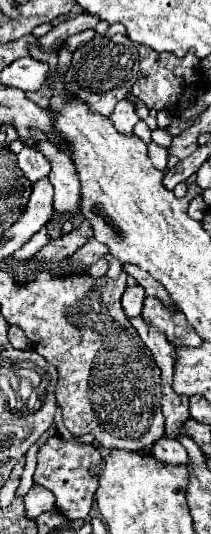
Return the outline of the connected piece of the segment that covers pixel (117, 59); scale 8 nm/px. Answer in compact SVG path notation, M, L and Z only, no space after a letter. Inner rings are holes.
M95 35L93 41L81 45L73 53L73 61L67 69L67 91L83 101L89 103L91 111L97 111L101 115L111 115L117 101L121 101L133 87L139 71L139 57L137 57L139 45L131 43L125 35Z

